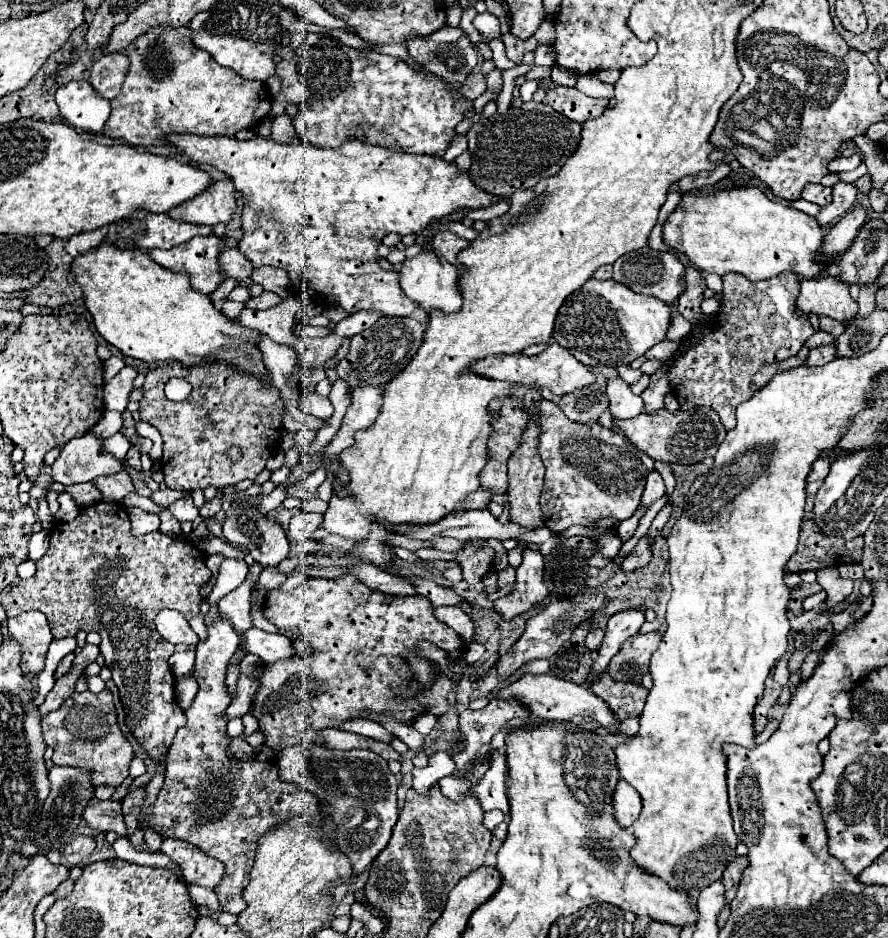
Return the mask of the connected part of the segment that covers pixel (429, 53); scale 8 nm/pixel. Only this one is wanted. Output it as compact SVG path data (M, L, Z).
M445 26L437 32L433 32L433 36L423 36L423 38L417 36L413 40L409 40L407 50L415 58L415 62L419 62L427 72L439 76L445 82L465 82L465 78L477 66L477 52L461 28Z

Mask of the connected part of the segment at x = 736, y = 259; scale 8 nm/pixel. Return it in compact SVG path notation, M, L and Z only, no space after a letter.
M741 188L741 190L721 190L721 192L701 192L697 196L683 196L681 204L671 212L665 222L665 244L687 254L691 264L713 272L727 274L737 272L747 276L749 280L767 280L785 270L801 278L819 278L827 276L825 264L817 264L817 248L821 248L821 240L825 238L821 224L813 216L807 216L795 208L781 206L771 202L759 188Z

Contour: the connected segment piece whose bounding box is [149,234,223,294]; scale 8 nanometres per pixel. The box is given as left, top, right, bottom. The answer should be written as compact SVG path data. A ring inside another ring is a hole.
M215 234L205 238L195 236L193 240L169 250L153 248L149 250L149 256L161 266L169 266L173 272L187 272L197 292L211 294L223 280L217 266L217 256L223 250L221 242L223 238Z

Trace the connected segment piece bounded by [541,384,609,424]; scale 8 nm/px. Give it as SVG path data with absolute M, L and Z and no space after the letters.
M597 384L571 392L569 396L553 396L553 392L549 392L547 388L543 388L541 394L543 398L559 404L559 408L565 412L567 418L581 422L581 424L599 422L599 416L609 406L609 398L605 396L605 390L599 388Z

